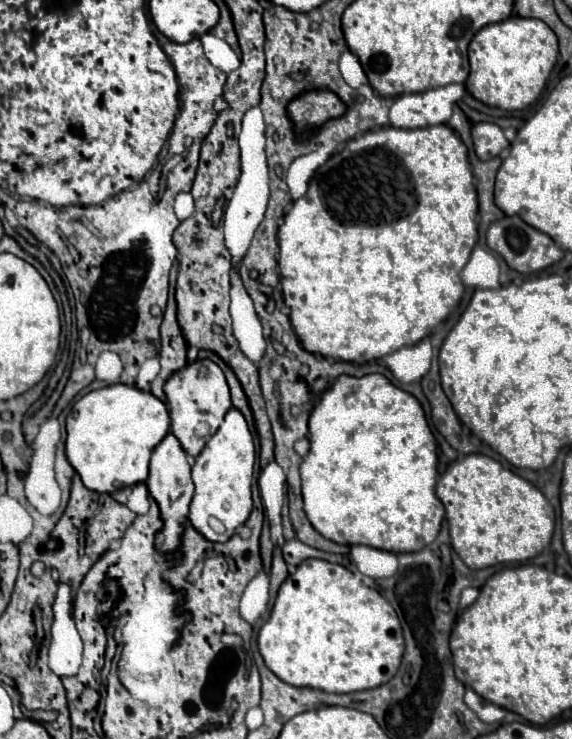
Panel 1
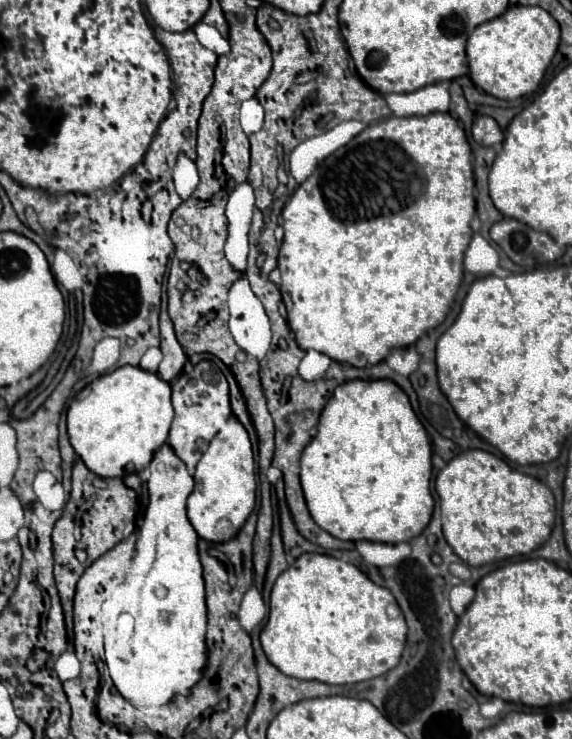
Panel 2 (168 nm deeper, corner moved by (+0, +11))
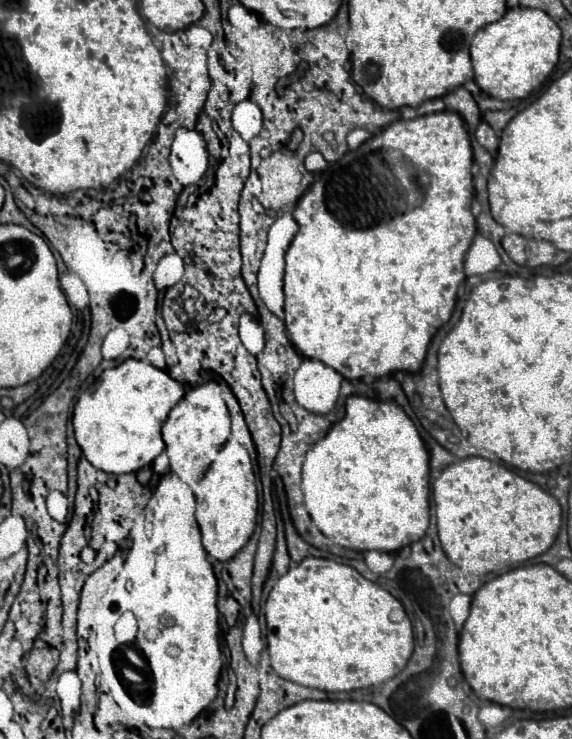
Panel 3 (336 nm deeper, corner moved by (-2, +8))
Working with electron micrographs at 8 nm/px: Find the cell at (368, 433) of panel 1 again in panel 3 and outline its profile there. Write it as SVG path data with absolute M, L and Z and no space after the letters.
M350 394L344 400L344 416L306 452L302 472L302 492L308 514L322 534L334 544L368 552L398 552L410 542L420 540L430 524L428 514L430 454L406 412L394 400L376 400Z

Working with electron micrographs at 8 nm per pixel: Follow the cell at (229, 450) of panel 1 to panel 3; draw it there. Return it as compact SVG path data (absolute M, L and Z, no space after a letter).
M234 438L226 440L218 450L216 460L196 484L196 522L202 534L202 544L216 560L232 558L250 538L258 514L258 486L248 450Z

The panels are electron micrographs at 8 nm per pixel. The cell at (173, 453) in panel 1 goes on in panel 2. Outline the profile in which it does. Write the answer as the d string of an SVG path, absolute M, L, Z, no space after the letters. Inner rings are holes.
M162 445L154 461L150 463L150 479L148 479L148 507L138 521L136 527L136 555L132 559L132 567L124 579L112 593L112 597L102 607L102 621L106 627L106 643L104 657L106 665L110 665L110 677L114 681L116 691L130 701L134 707L160 707L168 705L174 697L188 697L192 687L202 679L202 671L208 661L206 647L206 597L204 597L204 577L202 563L198 557L198 533L190 525L186 517L186 499L194 489L194 479L188 473L186 465L174 455L170 445ZM128 611L136 619L136 641L120 643L118 633L110 635L110 627L114 629L118 613Z

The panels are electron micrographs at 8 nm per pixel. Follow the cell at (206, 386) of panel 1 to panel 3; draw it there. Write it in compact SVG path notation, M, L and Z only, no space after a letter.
M216 380L192 384L164 422L162 438L166 442L166 454L170 456L170 470L188 484L200 480L220 446L230 438L230 412L220 384Z

